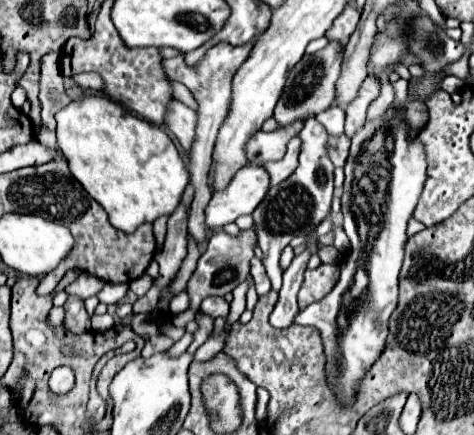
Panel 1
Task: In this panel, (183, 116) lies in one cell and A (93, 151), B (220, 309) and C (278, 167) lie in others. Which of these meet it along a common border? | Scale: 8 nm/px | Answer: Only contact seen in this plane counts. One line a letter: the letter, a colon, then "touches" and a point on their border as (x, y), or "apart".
A: touches (168, 131)
B: apart
C: apart

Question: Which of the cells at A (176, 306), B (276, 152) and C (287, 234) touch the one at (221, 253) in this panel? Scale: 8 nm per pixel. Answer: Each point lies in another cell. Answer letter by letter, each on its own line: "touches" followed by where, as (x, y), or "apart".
A: touches (188, 305)
B: apart
C: touches (256, 234)

